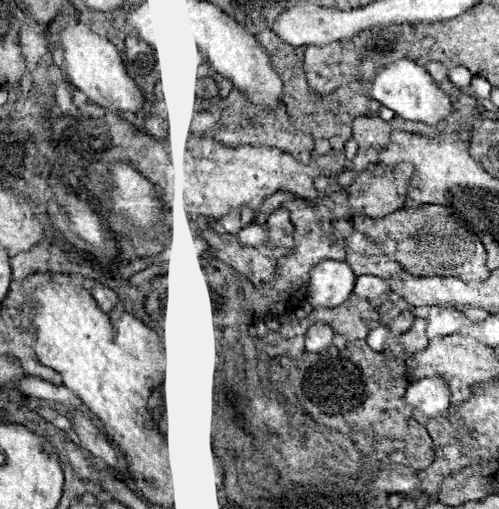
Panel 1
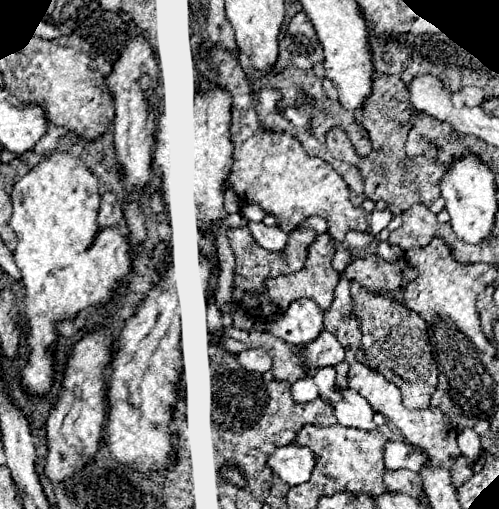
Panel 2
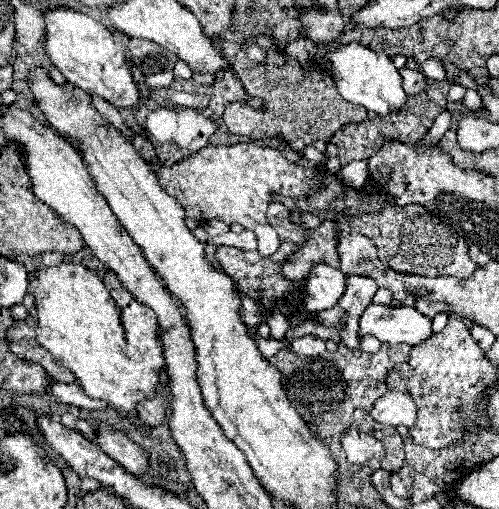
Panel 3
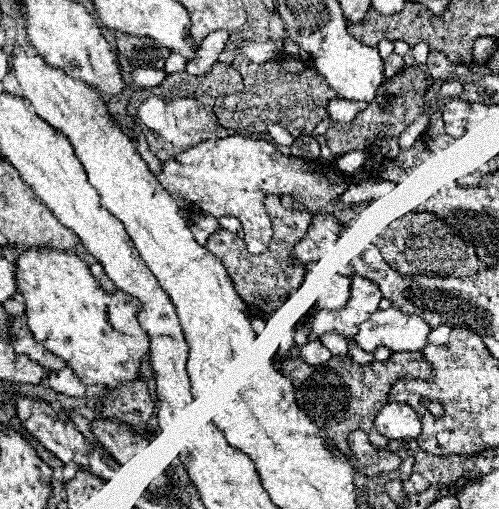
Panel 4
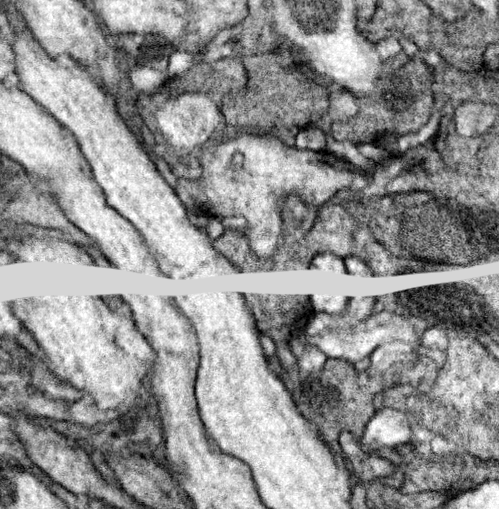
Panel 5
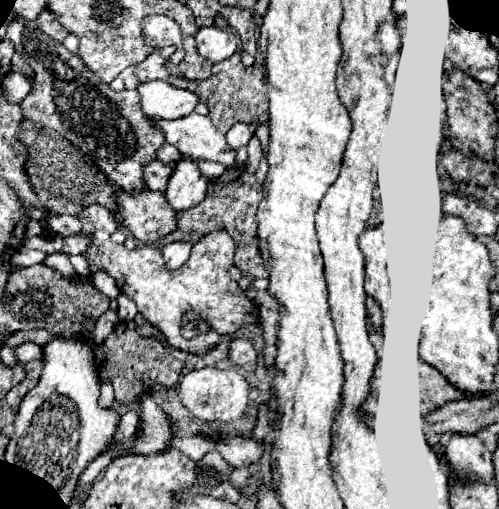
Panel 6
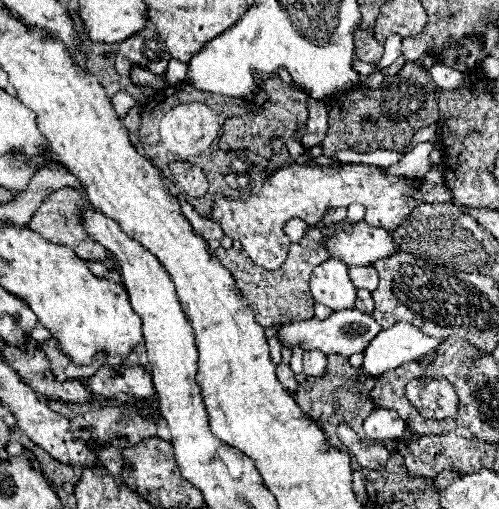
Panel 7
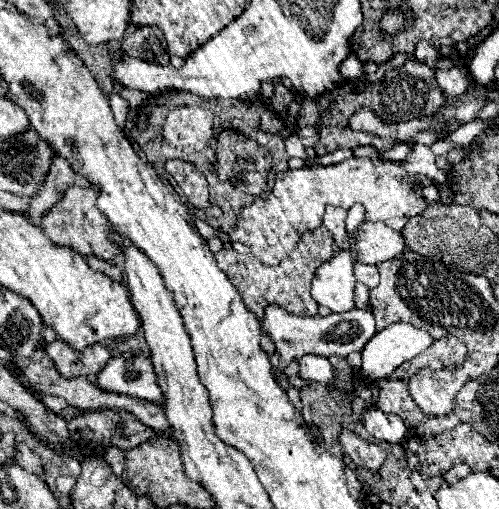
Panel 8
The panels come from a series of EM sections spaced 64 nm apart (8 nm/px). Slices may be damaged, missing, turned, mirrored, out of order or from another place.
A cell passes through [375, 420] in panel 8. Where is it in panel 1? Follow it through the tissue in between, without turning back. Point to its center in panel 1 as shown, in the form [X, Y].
[429, 395]

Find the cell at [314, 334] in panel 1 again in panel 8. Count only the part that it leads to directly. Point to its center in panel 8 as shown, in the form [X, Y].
[313, 369]

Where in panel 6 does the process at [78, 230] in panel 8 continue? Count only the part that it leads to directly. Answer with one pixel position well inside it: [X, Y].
[425, 387]

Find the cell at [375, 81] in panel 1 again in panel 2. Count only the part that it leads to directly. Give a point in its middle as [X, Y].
[468, 186]

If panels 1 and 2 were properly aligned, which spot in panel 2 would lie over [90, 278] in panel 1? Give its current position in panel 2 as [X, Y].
[109, 188]

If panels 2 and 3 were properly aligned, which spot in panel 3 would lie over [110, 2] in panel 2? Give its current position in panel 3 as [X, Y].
[0, 125]

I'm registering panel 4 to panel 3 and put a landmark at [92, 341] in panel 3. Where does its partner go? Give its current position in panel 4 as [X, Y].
[82, 331]

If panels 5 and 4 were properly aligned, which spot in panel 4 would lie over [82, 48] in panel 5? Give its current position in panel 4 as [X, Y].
[74, 49]

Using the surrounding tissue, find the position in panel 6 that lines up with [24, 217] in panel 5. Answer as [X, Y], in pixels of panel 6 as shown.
[453, 392]

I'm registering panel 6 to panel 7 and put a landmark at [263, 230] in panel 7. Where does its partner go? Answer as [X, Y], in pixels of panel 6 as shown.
[203, 269]

